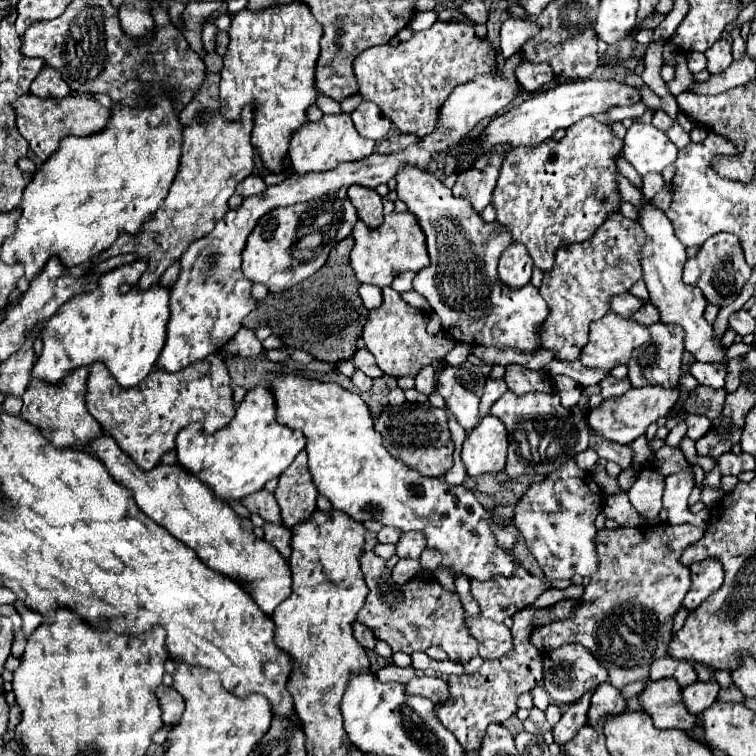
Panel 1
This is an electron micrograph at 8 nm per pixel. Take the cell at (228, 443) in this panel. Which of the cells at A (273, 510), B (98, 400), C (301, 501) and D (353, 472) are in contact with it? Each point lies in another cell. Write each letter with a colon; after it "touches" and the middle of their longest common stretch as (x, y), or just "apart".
A: touches (251, 493)
B: touches (203, 429)
C: touches (290, 464)
D: touches (284, 424)

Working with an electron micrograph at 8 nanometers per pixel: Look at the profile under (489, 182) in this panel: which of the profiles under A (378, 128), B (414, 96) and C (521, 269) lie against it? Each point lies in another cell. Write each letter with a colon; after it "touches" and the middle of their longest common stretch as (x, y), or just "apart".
A: apart
B: apart
C: apart

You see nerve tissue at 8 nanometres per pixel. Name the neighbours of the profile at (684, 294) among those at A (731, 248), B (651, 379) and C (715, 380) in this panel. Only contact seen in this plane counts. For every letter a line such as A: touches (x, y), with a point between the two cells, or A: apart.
A: touches (692, 284)
B: touches (680, 327)
C: touches (711, 362)

